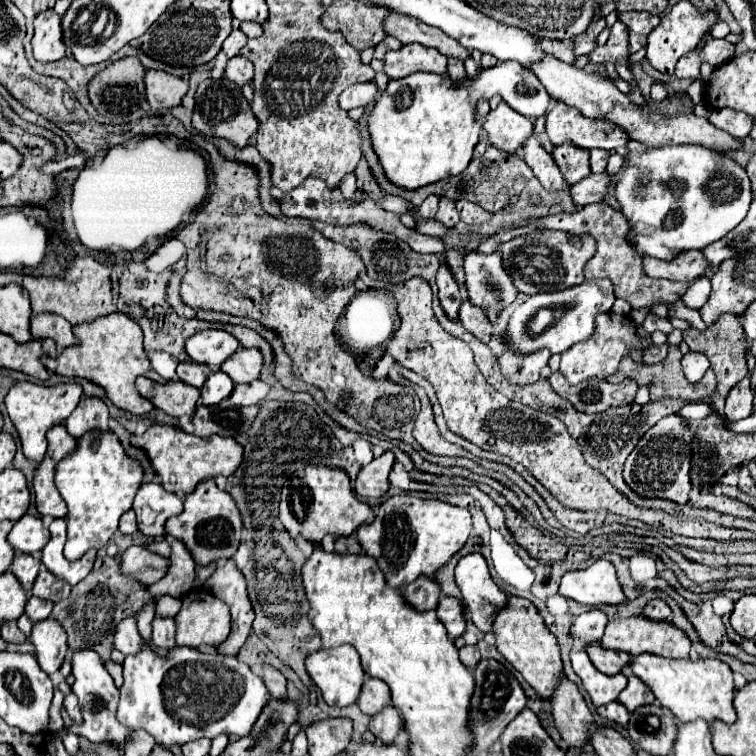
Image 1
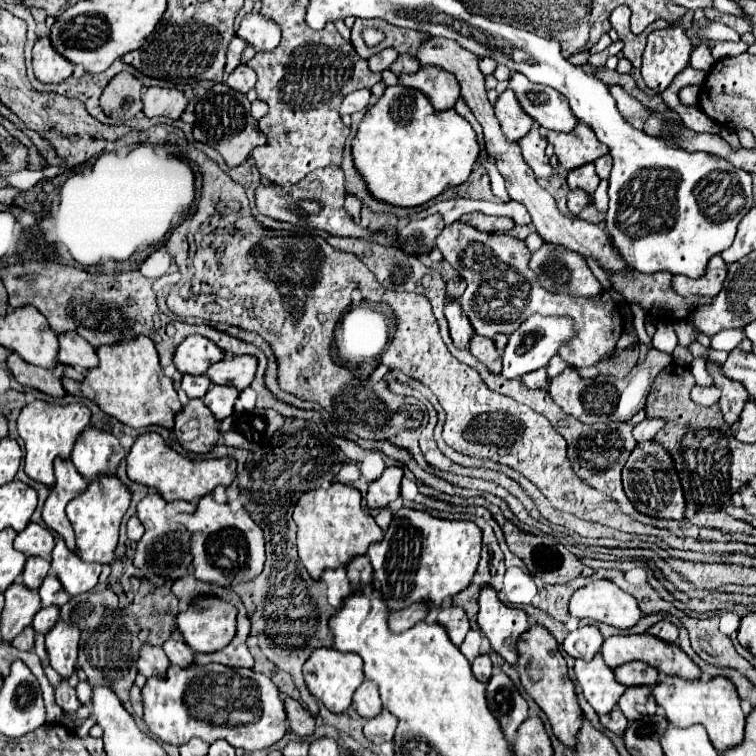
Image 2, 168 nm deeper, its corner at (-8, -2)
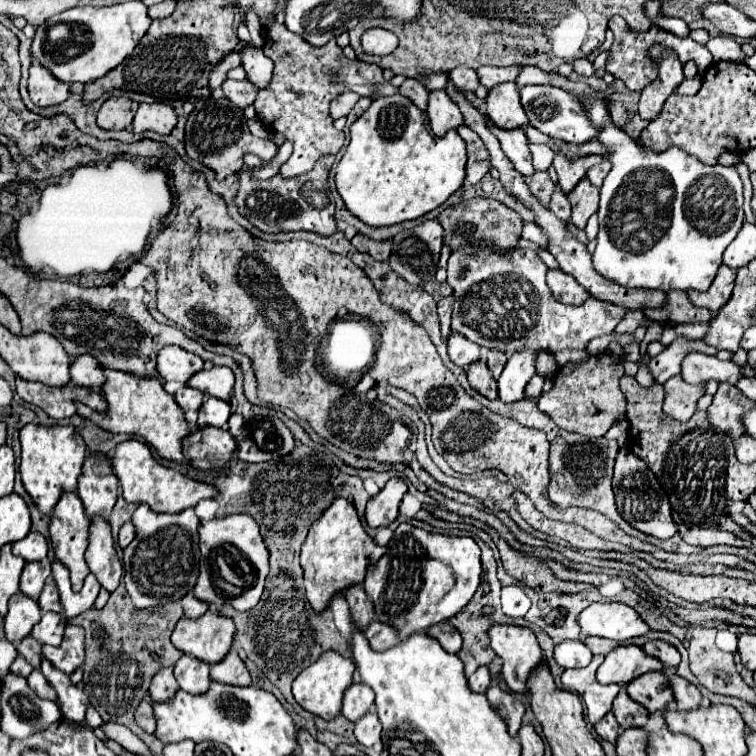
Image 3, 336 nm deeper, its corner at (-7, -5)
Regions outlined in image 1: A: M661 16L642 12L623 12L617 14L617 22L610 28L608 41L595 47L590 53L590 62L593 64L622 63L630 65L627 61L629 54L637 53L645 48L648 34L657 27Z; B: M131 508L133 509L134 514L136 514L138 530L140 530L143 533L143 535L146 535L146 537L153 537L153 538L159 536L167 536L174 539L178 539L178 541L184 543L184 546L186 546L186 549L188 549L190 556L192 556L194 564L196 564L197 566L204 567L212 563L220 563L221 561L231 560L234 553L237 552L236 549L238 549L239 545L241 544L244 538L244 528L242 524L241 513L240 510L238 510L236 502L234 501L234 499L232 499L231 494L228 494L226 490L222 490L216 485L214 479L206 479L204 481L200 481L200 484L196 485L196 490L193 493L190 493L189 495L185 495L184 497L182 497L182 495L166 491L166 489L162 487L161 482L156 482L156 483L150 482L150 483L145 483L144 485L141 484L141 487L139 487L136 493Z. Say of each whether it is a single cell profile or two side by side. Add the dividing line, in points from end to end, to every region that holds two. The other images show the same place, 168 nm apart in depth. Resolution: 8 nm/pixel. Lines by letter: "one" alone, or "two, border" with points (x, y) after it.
A: two, border (617, 21), (627, 29), (629, 53)
B: two, border (184, 497), (182, 510), (176, 515), (172, 515), (164, 524), (164, 532), (167, 535)

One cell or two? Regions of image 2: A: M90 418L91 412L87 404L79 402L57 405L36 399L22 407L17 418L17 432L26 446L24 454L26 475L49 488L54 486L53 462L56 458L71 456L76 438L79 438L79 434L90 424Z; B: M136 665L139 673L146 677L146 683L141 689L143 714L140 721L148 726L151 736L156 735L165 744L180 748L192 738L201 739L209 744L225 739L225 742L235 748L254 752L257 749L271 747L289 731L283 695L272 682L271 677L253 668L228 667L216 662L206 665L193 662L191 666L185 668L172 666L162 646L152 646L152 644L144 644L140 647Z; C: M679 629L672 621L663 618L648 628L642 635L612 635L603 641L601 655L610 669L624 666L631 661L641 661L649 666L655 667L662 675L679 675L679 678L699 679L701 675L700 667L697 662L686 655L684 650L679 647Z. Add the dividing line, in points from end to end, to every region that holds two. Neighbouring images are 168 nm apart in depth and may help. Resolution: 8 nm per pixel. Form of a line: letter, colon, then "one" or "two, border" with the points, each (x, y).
A: one
B: two, border (170, 664), (163, 675), (153, 675), (146, 678)
C: two, border (646, 632), (667, 642), (677, 643)

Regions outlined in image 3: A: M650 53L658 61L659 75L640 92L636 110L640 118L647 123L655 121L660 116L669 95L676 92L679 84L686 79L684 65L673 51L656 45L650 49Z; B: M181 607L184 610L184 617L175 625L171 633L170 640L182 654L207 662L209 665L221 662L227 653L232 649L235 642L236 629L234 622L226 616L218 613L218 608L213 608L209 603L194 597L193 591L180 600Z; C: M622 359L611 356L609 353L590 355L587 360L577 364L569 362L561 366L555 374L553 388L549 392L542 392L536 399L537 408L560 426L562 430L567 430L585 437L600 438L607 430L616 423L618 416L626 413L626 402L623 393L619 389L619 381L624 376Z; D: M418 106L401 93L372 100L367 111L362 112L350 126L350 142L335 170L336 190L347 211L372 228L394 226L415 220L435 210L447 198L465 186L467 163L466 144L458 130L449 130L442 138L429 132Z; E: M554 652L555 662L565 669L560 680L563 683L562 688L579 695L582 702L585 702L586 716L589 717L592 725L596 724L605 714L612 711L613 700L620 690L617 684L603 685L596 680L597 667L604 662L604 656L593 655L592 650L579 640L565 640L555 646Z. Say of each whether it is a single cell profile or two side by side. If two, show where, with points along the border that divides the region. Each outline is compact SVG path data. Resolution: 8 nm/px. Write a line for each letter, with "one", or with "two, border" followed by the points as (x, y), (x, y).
A: one
B: two, border (211, 607), (197, 617), (184, 617)
C: one
D: one
E: two, border (594, 655), (587, 665), (565, 669)

